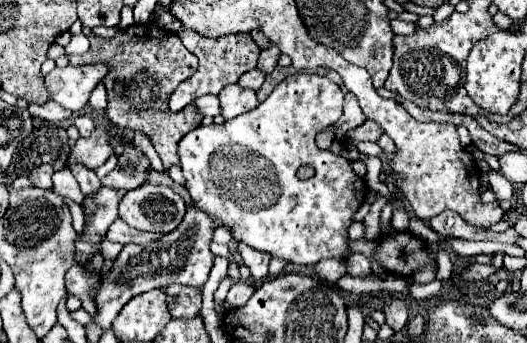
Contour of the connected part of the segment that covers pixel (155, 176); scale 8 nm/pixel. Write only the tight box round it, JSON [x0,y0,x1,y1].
[147,168,177,188]

